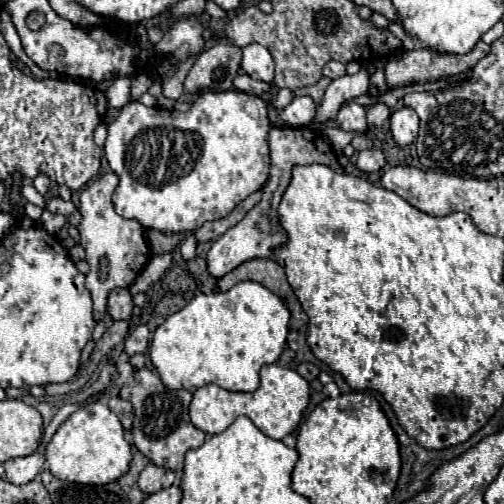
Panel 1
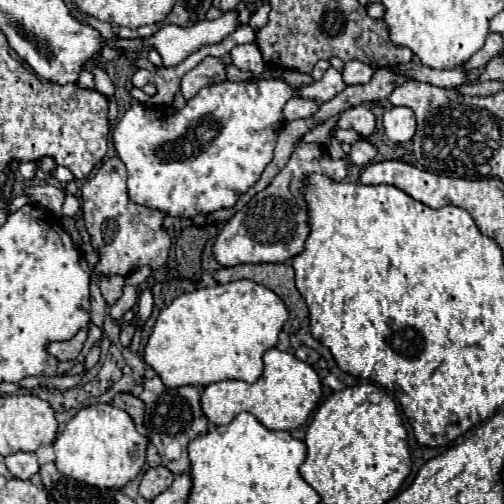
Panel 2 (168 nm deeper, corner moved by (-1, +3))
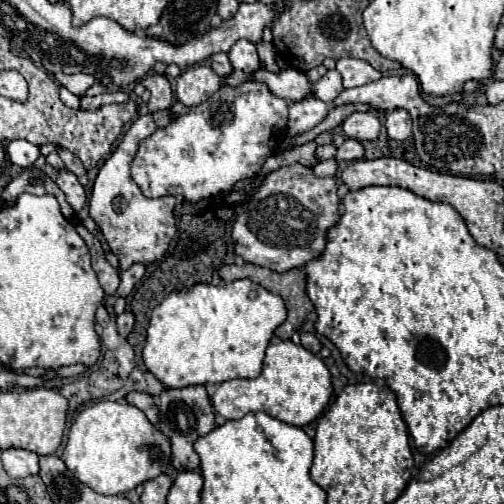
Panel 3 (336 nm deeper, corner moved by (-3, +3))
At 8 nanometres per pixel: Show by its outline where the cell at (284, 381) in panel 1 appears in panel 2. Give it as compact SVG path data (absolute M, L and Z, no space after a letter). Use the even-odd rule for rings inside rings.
M278 348L266 350L262 360L264 372L254 384L240 380L222 380L204 388L202 410L212 424L230 424L240 412L254 414L270 430L296 430L306 424L322 396L318 372L310 364L298 360L292 352L282 352Z

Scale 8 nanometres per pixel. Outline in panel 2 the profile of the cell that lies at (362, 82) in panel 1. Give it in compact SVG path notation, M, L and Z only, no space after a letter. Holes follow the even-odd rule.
M330 66L318 82L312 82L308 86L298 88L296 94L300 98L308 98L308 100L314 100L314 102L326 102L326 100L332 100L344 88L346 88L346 84L342 80L342 74L336 68Z

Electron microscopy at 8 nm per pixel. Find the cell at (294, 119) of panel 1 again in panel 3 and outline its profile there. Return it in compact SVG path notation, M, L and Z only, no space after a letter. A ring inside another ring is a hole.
M306 98L306 100L298 100L298 102L290 102L288 108L288 134L290 132L306 132L310 128L314 128L316 124L320 124L326 114L328 114L330 106L324 104L322 100L316 98Z

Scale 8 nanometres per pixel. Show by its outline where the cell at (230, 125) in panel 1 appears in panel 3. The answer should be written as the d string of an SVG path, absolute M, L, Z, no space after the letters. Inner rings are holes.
M246 80L240 86L224 84L206 102L192 106L188 114L174 118L166 128L156 128L156 132L144 138L132 162L132 178L148 198L180 196L184 202L200 202L204 198L216 196L220 192L232 192L234 184L246 178L254 178L266 158L276 152L276 142L284 134L288 122L288 102L270 92L264 82Z

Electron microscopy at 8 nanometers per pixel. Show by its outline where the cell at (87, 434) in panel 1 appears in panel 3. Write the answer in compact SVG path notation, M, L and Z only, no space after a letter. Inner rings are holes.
M98 402L78 414L62 452L68 470L98 494L124 494L162 474L170 466L170 442L146 420L144 412L126 402Z

